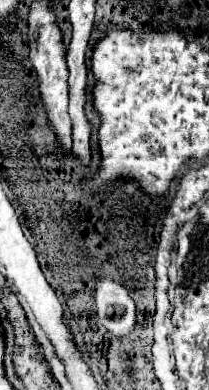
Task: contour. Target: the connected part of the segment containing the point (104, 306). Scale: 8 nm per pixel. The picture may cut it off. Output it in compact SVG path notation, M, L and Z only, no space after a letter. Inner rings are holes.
M100 277L92 297L96 303L96 319L100 325L104 325L118 337L128 335L134 329L136 305L122 285Z

